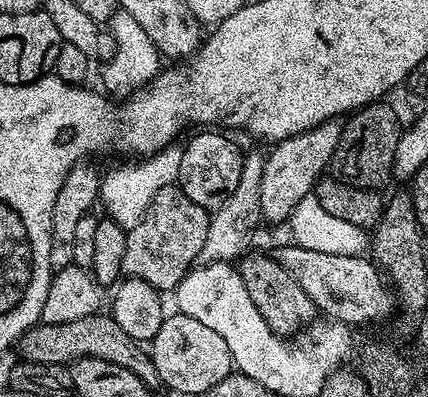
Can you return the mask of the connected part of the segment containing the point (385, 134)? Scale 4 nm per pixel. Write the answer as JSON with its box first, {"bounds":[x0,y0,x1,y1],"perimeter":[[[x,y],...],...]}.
{"bounds":[332,100,403,191],"perimeter":[[[384,100],[374,101],[372,105],[356,110],[342,124],[339,143],[333,149],[332,172],[357,189],[377,191],[393,177],[395,147],[401,138],[403,122],[397,118],[396,111],[385,104]]]}

